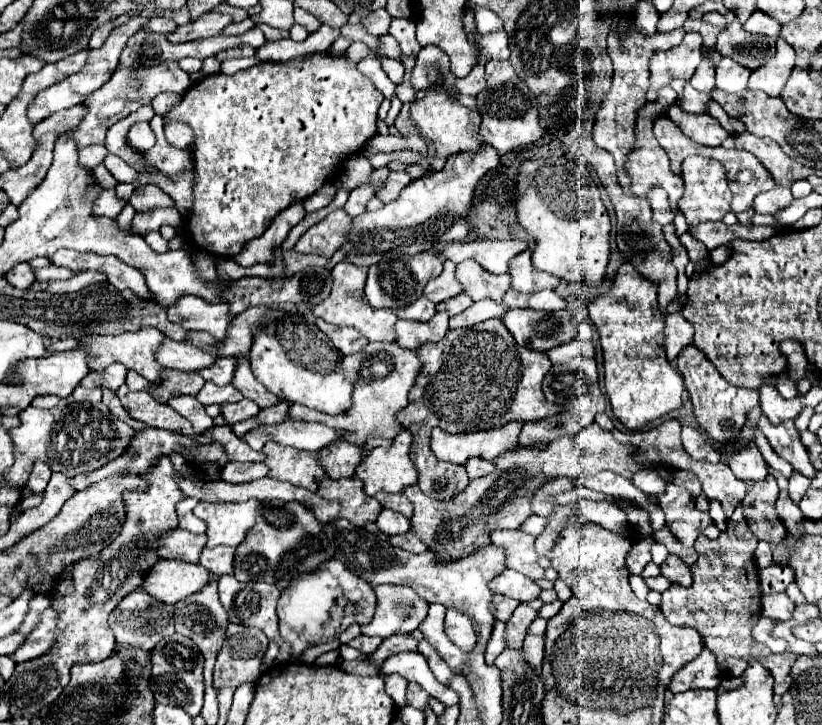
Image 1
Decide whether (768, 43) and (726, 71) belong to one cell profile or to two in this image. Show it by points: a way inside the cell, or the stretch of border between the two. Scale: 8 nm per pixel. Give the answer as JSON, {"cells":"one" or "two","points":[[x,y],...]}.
{"cells":"two","points":[[722,57],[732,58],[733,60],[735,60],[735,62],[738,62],[743,66],[747,66],[747,68],[752,68],[754,71]]}

